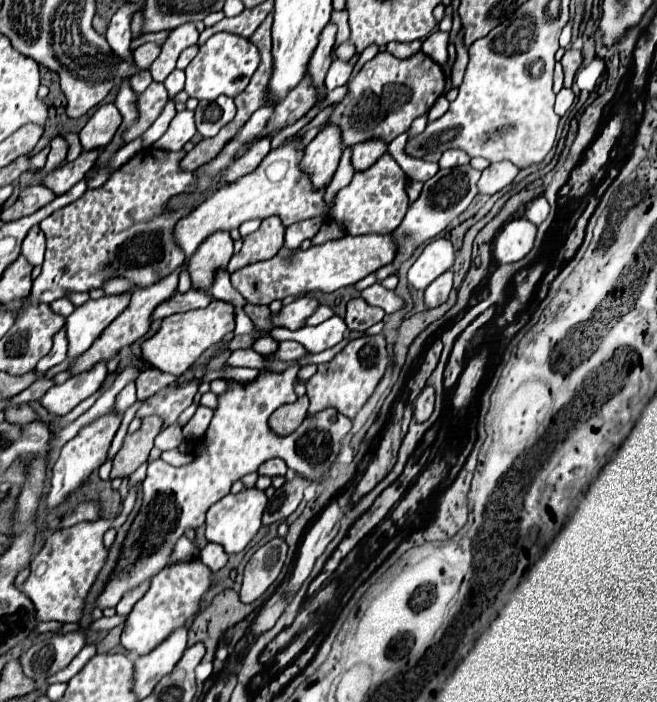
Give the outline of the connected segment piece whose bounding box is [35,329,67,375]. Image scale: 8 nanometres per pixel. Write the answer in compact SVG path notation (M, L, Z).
M61 329L57 335L55 335L55 343L53 343L53 349L47 357L41 359L41 363L35 367L35 373L37 375L45 375L51 367L59 365L61 361L67 359L67 337L65 337L65 331Z

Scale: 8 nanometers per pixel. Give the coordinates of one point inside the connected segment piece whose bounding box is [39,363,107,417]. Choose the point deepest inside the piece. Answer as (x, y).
(60, 399)

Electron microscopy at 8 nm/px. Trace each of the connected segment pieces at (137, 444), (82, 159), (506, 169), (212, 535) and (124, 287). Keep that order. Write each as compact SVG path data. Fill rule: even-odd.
M157 415L145 417L141 421L141 427L125 437L125 443L117 457L113 459L113 469L111 469L111 479L125 479L129 477L139 465L147 463L149 451L153 449L153 441L163 429L163 419Z
M97 149L95 151L83 151L73 163L63 163L61 167L47 173L45 179L41 181L41 185L51 189L55 195L67 193L75 183L79 183L87 175L87 171L95 165L97 157L99 157Z
M507 161L491 163L479 179L479 193L493 195L493 193L501 191L515 179L517 173L519 173L519 167L515 167L513 163L507 163Z
M255 487L245 489L245 491L237 493L237 495L229 493L227 497L223 497L219 503L215 503L207 511L207 521L205 521L207 541L221 545L229 555L243 551L249 545L249 541L255 537L259 527L261 527L261 515L265 511L265 505L267 505L265 493L255 489Z
M111 279L111 283L107 283L107 287L103 287L105 295L123 295L131 289L133 285L127 283L125 279Z

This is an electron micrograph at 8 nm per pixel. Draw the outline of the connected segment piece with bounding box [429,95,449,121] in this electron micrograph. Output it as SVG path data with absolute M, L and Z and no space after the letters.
M441 95L441 97L435 101L435 105L431 107L431 111L429 111L429 121L439 119L447 109L449 109L449 101L445 99L445 95Z

